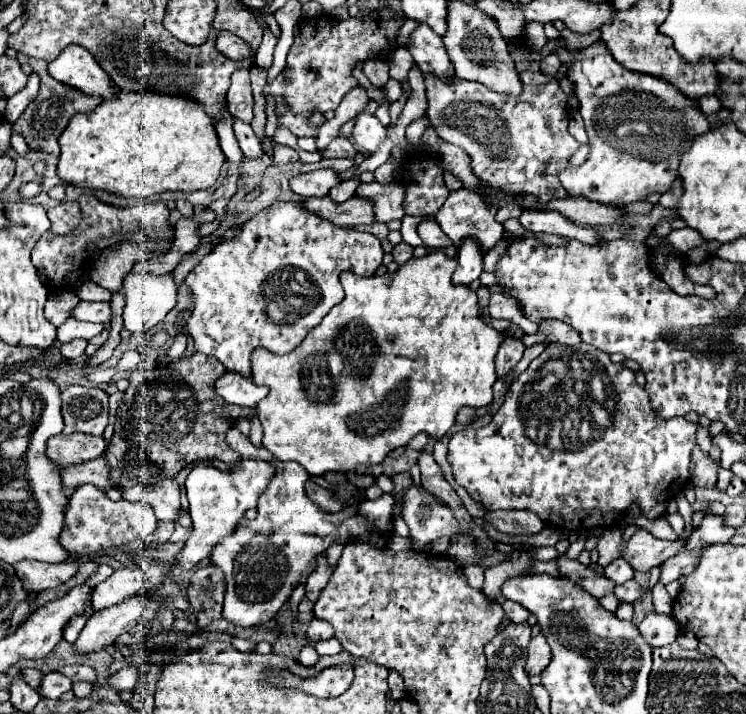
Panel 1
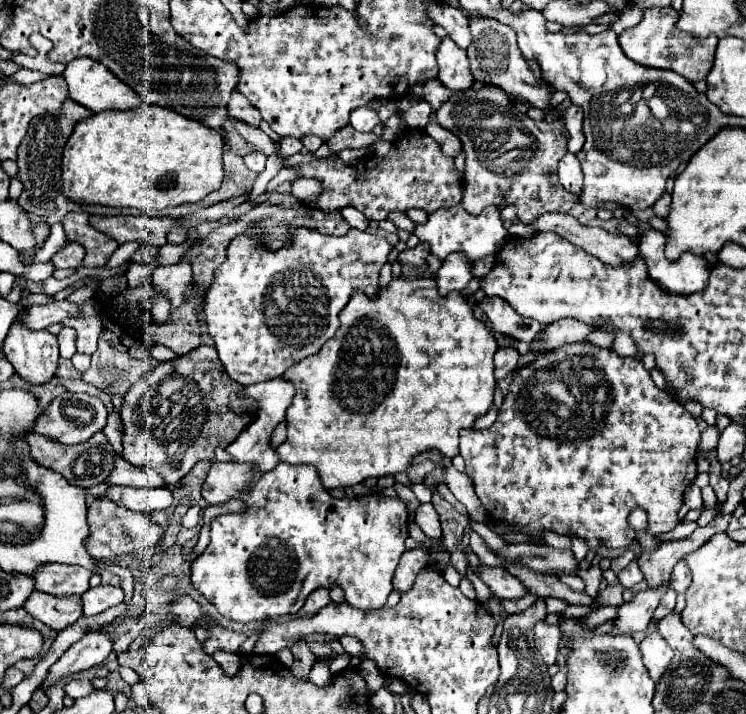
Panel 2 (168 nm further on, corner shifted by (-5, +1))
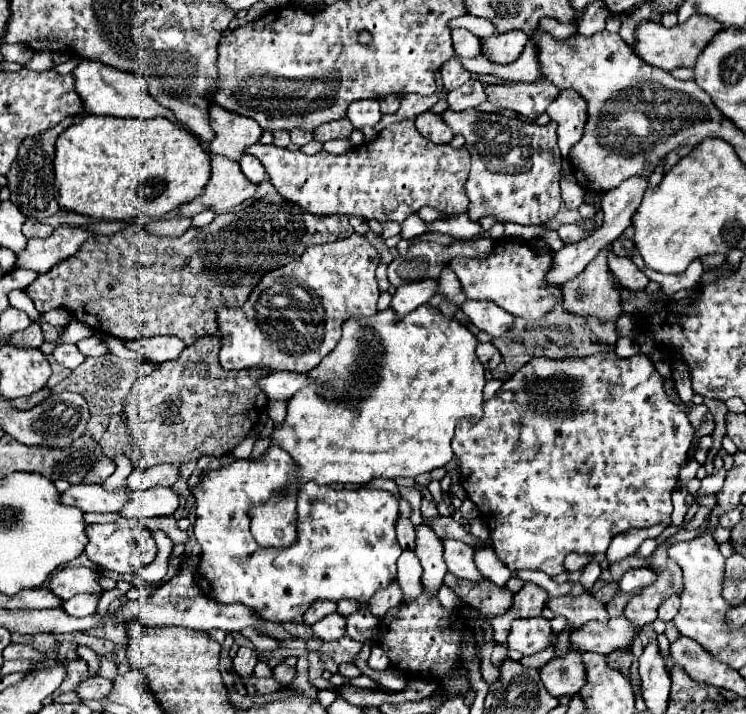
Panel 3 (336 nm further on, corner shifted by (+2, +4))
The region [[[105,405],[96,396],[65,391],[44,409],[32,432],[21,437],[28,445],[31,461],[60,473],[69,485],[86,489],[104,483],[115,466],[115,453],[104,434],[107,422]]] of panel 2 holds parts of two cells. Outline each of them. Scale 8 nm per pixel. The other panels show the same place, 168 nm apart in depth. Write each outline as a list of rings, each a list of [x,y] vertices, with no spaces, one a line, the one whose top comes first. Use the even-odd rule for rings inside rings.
[[[65,391],[44,409],[36,419],[32,432],[40,436],[58,441],[62,445],[79,445],[88,441],[94,433],[103,430],[107,422],[105,405],[96,396],[86,393]]]
[[[103,430],[94,433],[85,443],[71,446],[62,445],[58,441],[52,441],[52,439],[47,439],[47,437],[34,432],[24,434],[21,440],[28,445],[31,461],[36,462],[37,465],[42,465],[45,469],[52,469],[60,473],[61,477],[64,477],[72,486],[86,489],[86,487],[100,485],[114,470],[116,455]]]

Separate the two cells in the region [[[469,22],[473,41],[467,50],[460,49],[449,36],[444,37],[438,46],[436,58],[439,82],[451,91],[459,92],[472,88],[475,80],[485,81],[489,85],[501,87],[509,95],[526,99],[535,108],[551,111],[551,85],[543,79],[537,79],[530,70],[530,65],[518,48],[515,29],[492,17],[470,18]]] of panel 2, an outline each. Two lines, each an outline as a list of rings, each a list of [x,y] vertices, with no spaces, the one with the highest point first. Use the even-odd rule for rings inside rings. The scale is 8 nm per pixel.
[[[492,17],[470,18],[469,22],[473,41],[467,49],[467,57],[475,80],[501,87],[503,92],[518,98],[524,98],[533,107],[538,107],[542,111],[551,111],[553,109],[550,107],[551,85],[545,83],[543,79],[537,79],[532,73],[533,71],[530,70],[530,65],[518,48],[515,29]]]
[[[449,36],[438,46],[436,58],[439,67],[438,80],[453,92],[472,88],[475,77],[472,74],[467,50],[460,49]]]

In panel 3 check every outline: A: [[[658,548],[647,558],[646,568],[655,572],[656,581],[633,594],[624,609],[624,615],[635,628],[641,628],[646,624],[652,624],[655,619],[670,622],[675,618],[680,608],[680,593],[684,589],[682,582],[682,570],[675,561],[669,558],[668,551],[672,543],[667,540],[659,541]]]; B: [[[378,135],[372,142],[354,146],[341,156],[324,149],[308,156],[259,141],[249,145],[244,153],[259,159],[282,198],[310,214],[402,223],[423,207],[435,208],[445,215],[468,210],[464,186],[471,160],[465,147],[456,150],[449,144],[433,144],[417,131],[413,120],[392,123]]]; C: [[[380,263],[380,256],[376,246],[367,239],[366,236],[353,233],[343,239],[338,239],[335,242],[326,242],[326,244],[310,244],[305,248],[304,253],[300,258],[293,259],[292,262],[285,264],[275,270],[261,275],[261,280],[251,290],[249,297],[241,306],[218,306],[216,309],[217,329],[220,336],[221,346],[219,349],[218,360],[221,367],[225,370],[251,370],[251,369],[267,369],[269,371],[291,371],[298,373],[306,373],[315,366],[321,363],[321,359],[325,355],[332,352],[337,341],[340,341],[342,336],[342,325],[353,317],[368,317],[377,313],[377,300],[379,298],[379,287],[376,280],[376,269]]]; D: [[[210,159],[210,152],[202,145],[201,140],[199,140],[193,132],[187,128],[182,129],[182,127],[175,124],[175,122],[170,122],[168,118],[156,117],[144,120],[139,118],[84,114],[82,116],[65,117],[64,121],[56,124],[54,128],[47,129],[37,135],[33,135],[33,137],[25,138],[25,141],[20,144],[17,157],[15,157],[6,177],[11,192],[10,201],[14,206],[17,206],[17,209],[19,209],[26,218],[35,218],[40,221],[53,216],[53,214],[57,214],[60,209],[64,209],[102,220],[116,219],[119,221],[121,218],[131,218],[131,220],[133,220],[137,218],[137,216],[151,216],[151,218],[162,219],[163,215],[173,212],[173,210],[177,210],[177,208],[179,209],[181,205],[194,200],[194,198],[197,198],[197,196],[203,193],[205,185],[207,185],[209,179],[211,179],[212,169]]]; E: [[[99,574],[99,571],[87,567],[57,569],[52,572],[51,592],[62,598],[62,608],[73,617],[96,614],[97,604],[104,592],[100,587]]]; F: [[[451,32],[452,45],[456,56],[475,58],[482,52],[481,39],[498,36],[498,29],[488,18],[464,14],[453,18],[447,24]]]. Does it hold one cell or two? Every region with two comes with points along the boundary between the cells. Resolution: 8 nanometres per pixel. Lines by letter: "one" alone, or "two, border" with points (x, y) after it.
A: two, border (679, 593), (673, 593), (658, 607), (658, 618)
B: one
C: one
D: two, border (79, 116), (55, 140), (53, 159), (54, 186), (56, 202), (60, 208)
E: two, border (101, 593), (76, 593), (64, 601)
F: two, border (452, 31), (465, 28), (480, 39)

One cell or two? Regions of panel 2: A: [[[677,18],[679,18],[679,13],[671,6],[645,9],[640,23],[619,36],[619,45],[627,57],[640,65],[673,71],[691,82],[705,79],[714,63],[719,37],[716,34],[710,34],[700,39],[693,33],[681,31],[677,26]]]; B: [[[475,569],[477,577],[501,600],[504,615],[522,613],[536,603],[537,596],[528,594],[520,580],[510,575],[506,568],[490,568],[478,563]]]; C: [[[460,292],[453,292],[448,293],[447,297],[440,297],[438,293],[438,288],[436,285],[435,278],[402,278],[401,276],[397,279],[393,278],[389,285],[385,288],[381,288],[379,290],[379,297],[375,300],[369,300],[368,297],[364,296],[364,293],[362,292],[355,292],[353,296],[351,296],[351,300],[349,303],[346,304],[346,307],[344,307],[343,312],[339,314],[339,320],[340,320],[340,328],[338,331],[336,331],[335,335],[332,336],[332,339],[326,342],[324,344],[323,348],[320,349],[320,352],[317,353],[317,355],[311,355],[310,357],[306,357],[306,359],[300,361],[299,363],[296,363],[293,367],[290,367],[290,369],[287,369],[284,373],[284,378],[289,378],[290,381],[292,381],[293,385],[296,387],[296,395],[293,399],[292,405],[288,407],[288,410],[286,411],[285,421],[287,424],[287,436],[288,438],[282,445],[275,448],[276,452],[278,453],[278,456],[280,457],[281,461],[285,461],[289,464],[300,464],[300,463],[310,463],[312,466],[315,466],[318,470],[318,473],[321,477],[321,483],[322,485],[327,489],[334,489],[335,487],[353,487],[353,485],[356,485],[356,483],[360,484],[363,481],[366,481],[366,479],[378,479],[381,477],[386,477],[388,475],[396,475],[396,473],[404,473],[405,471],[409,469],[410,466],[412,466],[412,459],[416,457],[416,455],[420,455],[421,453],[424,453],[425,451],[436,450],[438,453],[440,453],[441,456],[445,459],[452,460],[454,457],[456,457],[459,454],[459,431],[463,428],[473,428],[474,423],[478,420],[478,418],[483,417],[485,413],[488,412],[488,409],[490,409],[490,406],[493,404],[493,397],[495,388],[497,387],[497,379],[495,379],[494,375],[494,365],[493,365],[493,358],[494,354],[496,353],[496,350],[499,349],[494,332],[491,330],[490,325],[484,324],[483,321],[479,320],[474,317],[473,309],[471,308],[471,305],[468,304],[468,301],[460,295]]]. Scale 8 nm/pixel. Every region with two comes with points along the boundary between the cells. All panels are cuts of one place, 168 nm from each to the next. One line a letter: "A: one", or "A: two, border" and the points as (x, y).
A: one
B: two, border (527, 594), (514, 597), (501, 600)
C: one

